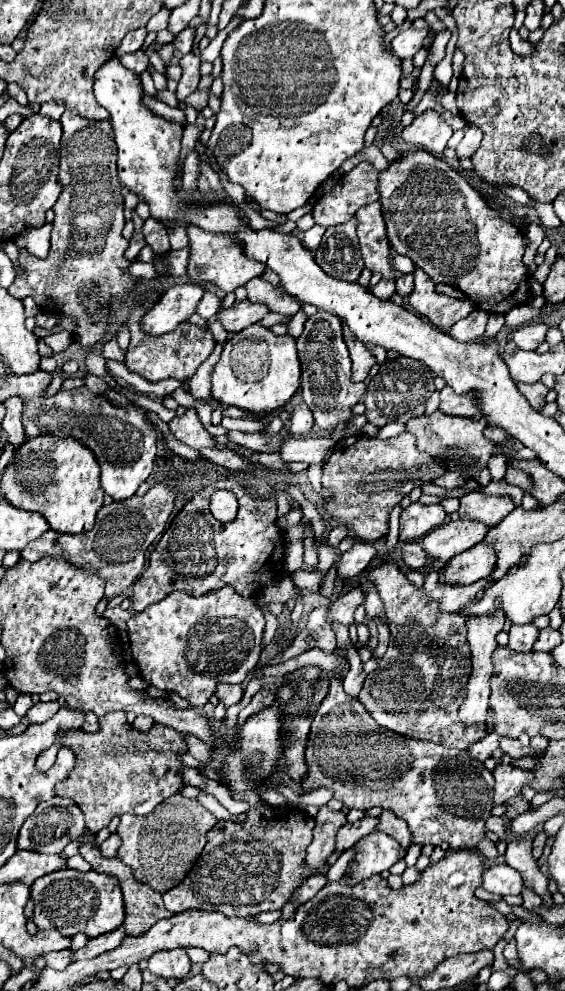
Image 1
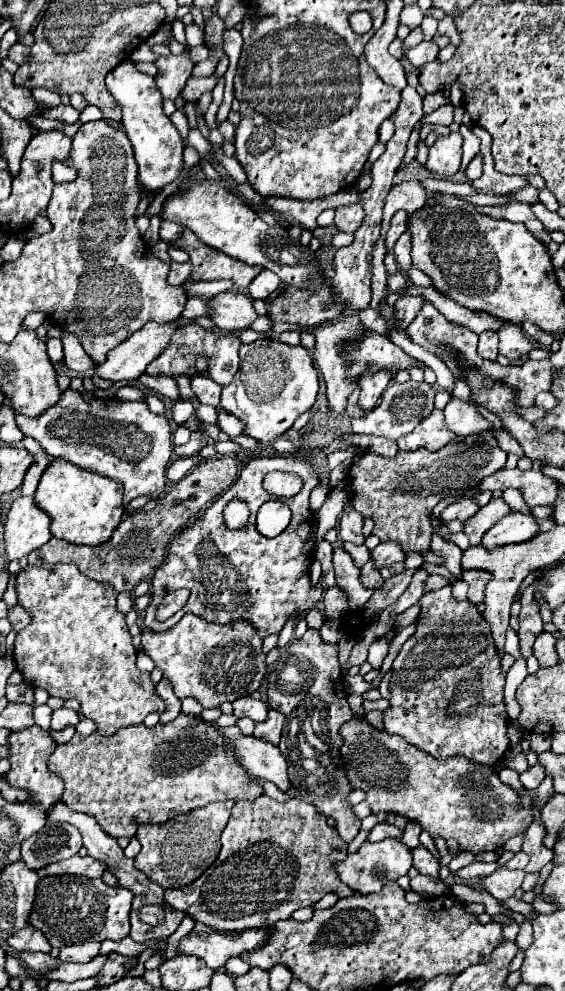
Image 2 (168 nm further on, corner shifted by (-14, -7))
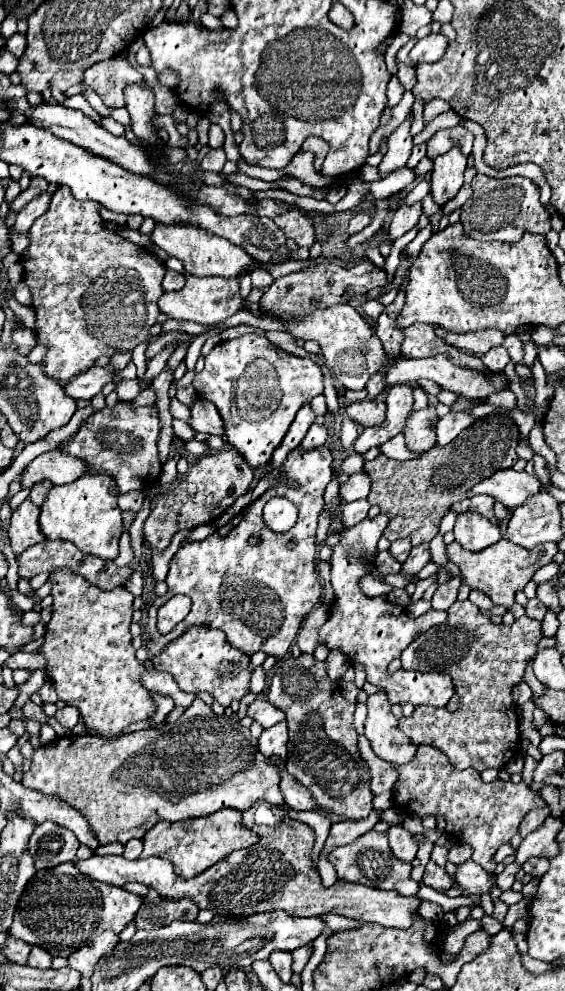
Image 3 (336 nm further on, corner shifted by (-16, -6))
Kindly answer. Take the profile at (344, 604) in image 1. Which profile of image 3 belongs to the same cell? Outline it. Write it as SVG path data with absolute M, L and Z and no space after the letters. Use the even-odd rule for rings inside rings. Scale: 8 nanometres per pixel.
M420 544L416 548L410 550L410 556L408 560L402 564L402 570L400 574L404 576L418 576L418 572L430 562L430 554L428 554L428 544Z

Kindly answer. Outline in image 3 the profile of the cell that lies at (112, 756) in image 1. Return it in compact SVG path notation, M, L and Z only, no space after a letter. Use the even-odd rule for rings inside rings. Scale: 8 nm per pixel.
M196 698L174 724L120 734L112 742L92 734L56 738L34 752L32 768L22 778L24 786L44 794L58 794L72 808L82 812L102 844L126 844L132 838L144 838L146 830L162 820L180 822L208 816L220 808L248 810L256 800L282 804L284 796L278 790L278 782L280 778L276 768L270 766L268 758L260 754L258 740L250 734L250 730L240 726L236 716L216 716L200 698ZM152 786L174 786L174 798L166 798L166 794L154 790Z

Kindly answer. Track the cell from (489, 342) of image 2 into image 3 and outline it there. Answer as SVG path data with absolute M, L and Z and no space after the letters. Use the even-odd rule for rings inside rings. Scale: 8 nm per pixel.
M498 346L498 348L492 348L488 354L484 354L482 362L486 364L486 368L490 372L502 372L504 366L510 362L510 356L504 346Z

